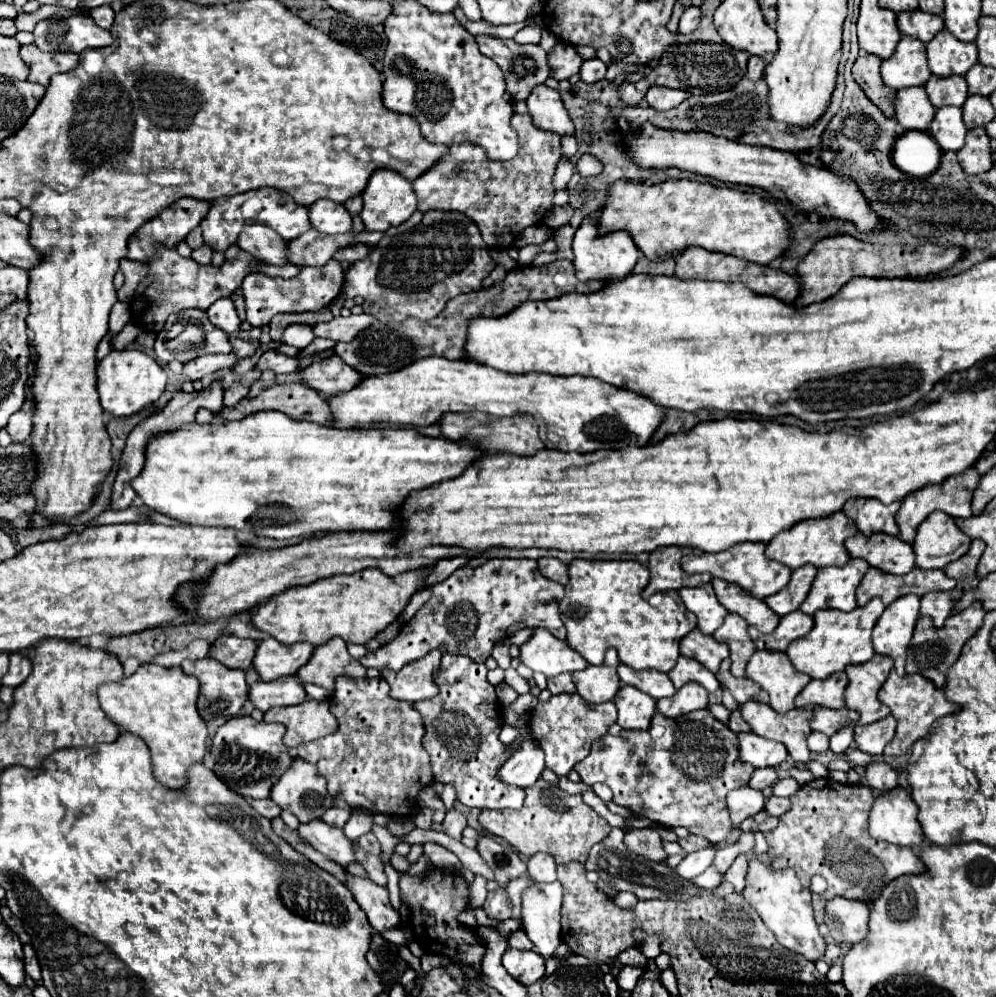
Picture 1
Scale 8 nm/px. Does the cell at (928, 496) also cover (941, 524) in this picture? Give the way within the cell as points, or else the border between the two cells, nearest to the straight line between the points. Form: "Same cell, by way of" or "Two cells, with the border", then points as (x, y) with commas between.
Two cells, with the border (912, 544), (919, 525), (931, 513), (939, 510), (955, 519)

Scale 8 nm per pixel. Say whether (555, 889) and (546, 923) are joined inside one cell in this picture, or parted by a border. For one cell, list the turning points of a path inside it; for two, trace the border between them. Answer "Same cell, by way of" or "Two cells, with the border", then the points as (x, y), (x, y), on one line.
Same cell, by way of (549, 906)

